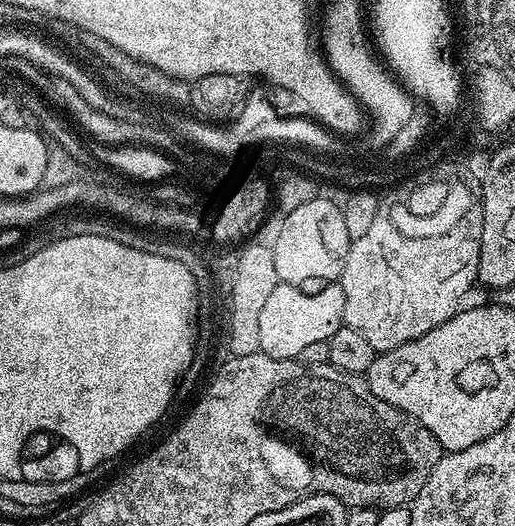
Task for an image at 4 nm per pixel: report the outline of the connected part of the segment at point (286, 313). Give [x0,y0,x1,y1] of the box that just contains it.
[258,282,344,360]

